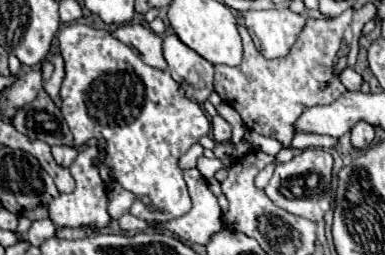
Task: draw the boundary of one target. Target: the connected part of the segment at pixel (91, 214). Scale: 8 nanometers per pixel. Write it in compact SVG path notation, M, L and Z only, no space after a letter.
M89 147L83 153L77 155L75 163L69 167L71 175L77 181L77 187L73 193L61 193L59 197L55 197L49 203L49 219L57 225L57 227L93 227L93 229L101 229L107 227L111 217L107 213L107 193L103 189L103 181L99 177L99 169L93 165L93 157L95 157L97 149Z

